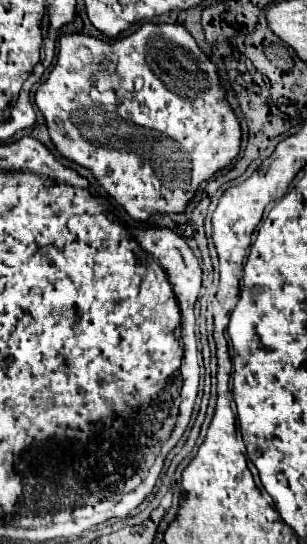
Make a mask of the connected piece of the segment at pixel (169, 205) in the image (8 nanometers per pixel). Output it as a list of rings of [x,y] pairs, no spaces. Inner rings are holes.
[[[146,22],[134,34],[130,34],[126,38],[118,38],[114,42],[102,42],[102,40],[90,38],[90,36],[84,36],[84,34],[62,36],[56,66],[50,72],[48,80],[38,88],[38,92],[34,96],[34,102],[46,118],[50,138],[56,144],[58,152],[64,158],[68,158],[72,162],[78,162],[80,166],[92,170],[92,174],[106,188],[106,192],[118,204],[122,204],[124,210],[134,220],[150,220],[150,216],[154,212],[182,212],[186,208],[186,204],[190,202],[190,198],[194,196],[200,182],[210,178],[216,170],[226,168],[238,156],[238,150],[240,150],[242,130],[240,130],[240,124],[236,120],[236,114],[232,112],[232,108],[224,100],[224,90],[220,86],[216,66],[206,58],[206,54],[196,46],[194,38],[180,24],[152,24],[152,22]]]

